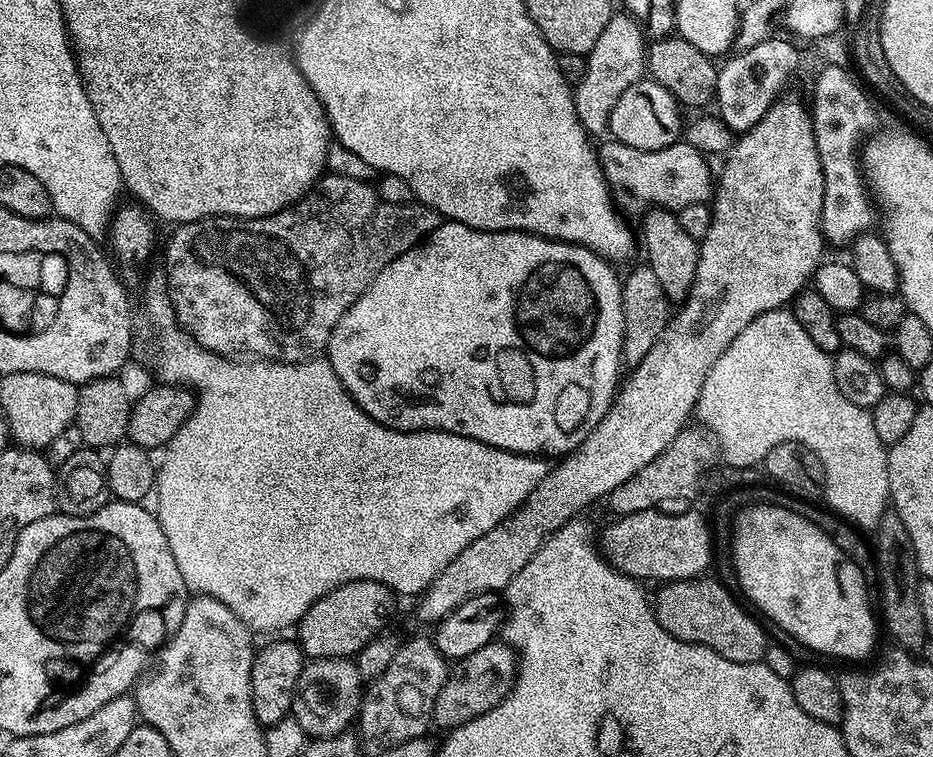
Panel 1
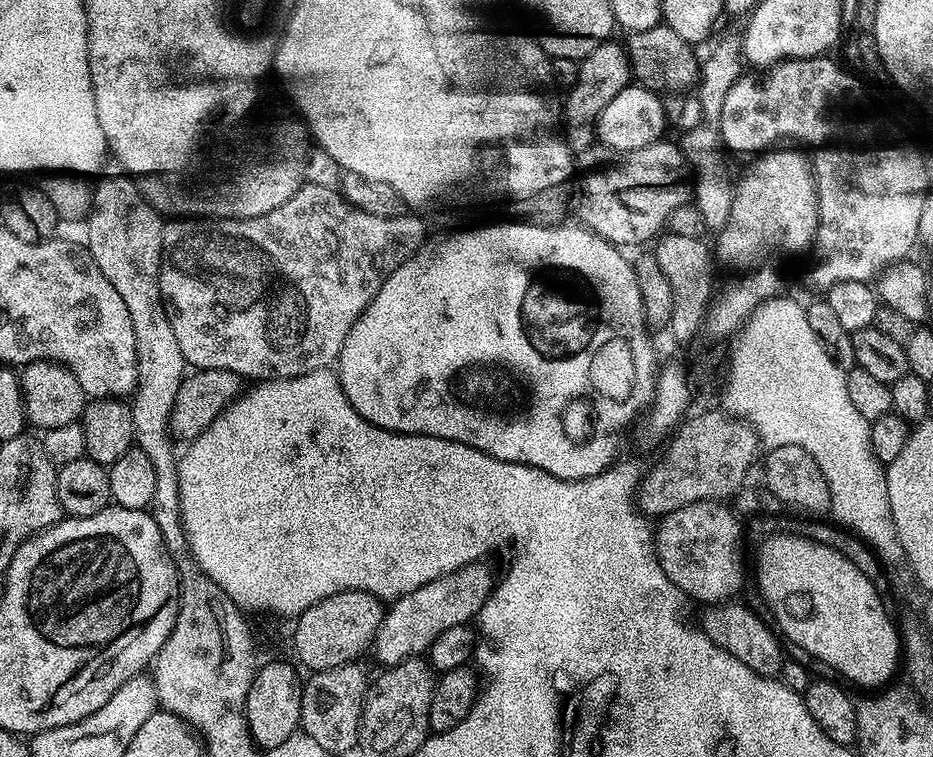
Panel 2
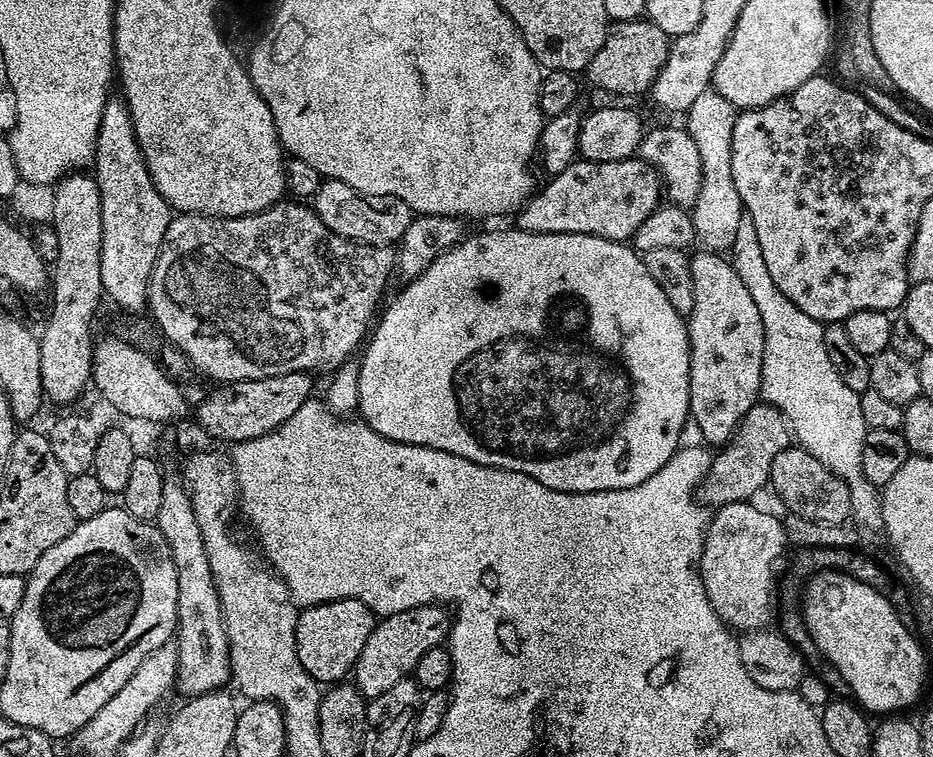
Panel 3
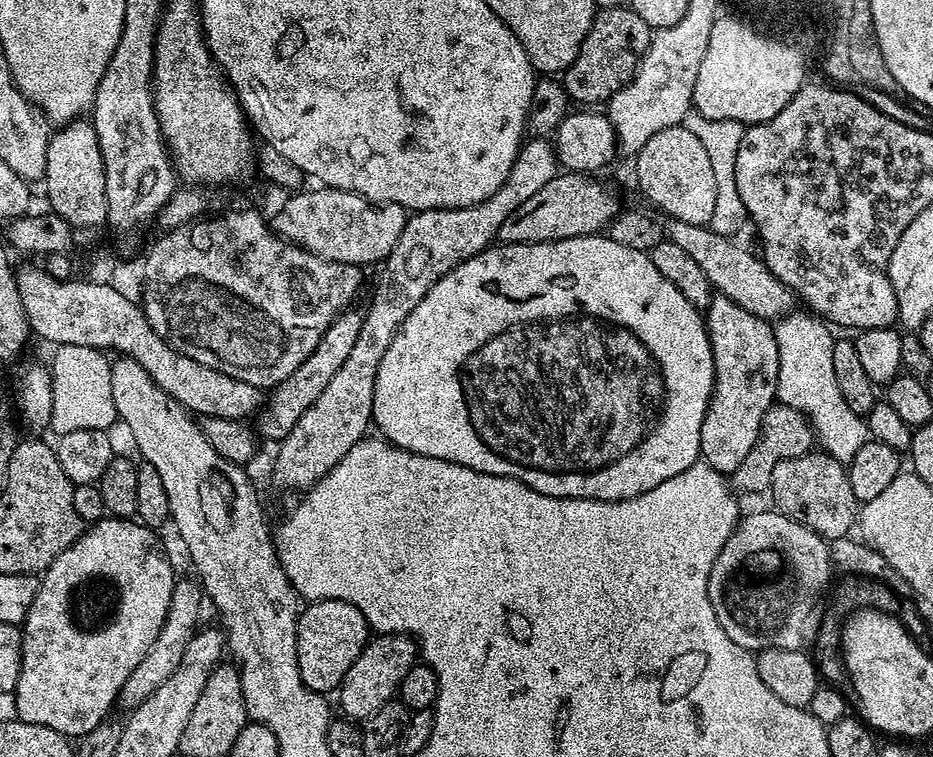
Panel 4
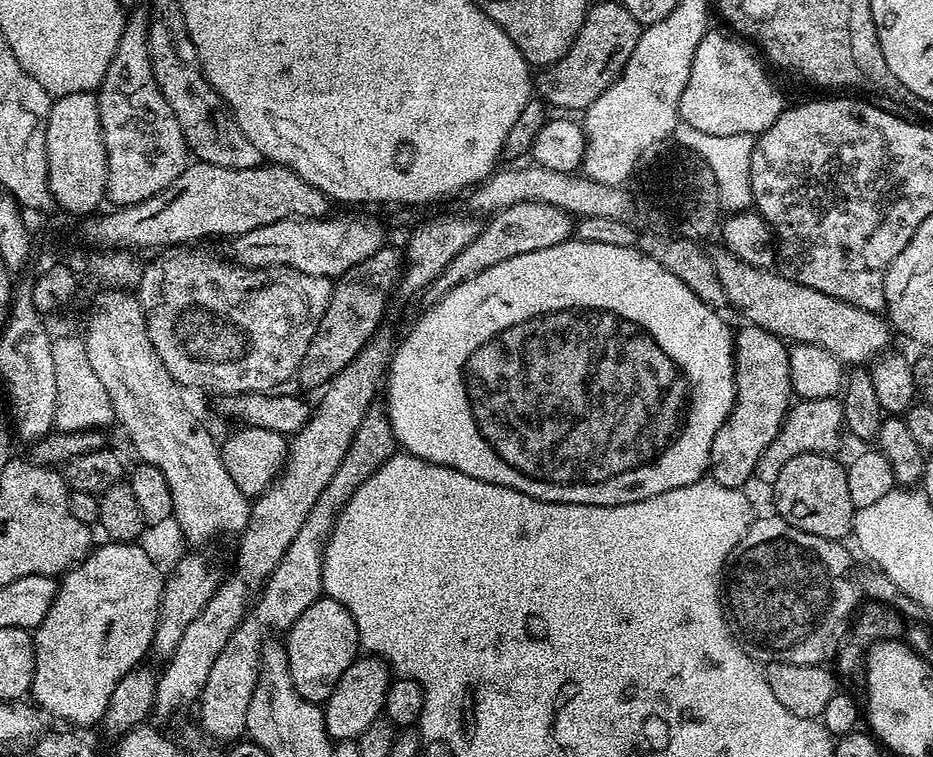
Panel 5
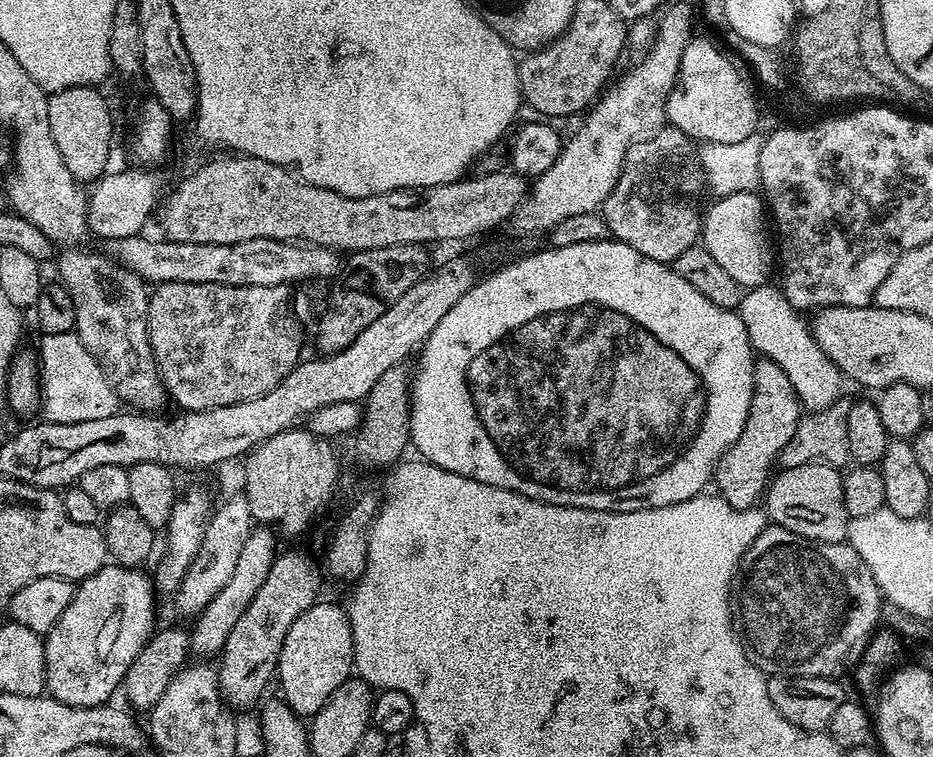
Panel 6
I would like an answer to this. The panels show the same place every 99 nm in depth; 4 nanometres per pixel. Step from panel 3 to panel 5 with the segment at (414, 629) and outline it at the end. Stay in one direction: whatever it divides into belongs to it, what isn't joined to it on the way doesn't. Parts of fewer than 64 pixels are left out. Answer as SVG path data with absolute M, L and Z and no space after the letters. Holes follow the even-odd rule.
M371 654L361 655L338 678L338 682L332 687L330 698L325 700L324 721L328 737L333 740L355 740L359 741L360 736L376 720L381 719L384 711L384 699L386 690L390 683L390 669L388 663L381 660L379 656Z

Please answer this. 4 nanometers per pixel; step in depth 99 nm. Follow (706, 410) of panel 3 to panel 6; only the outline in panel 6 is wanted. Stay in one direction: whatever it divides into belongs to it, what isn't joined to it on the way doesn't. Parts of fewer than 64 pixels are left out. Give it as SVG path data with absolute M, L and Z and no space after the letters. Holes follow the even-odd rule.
M757 359L754 370L754 390L750 414L738 442L734 442L722 454L716 464L714 488L718 495L737 513L761 503L766 489L774 475L774 465L779 461L782 450L798 430L798 422L802 415L802 405L794 386L790 386L790 378L773 360Z

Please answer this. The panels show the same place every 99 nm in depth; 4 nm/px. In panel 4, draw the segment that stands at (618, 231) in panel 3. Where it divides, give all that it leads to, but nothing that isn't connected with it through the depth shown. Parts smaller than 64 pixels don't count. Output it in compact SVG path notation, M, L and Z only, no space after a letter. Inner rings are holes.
M564 170L502 222L498 240L502 244L541 244L547 240L600 234L621 211L622 205L614 189L603 188L591 175Z

